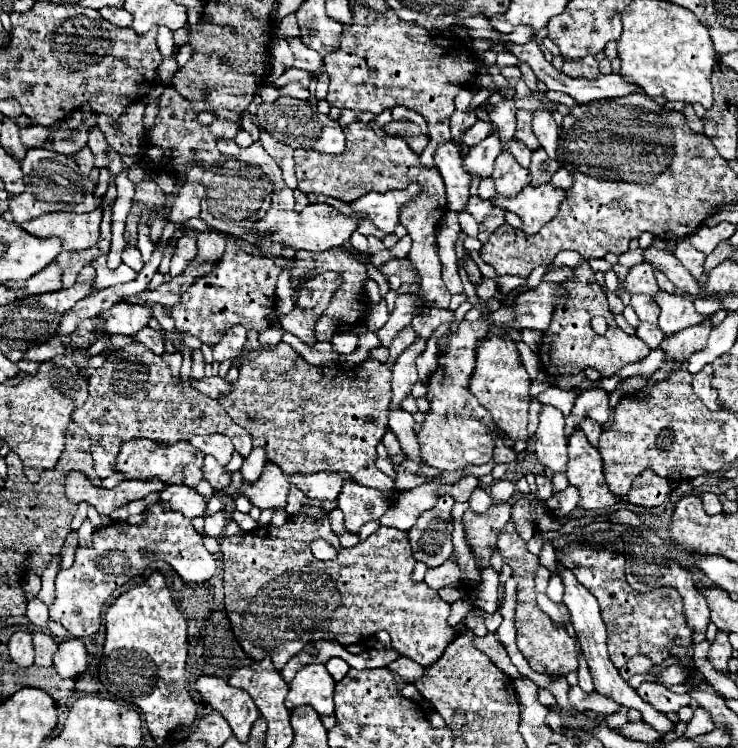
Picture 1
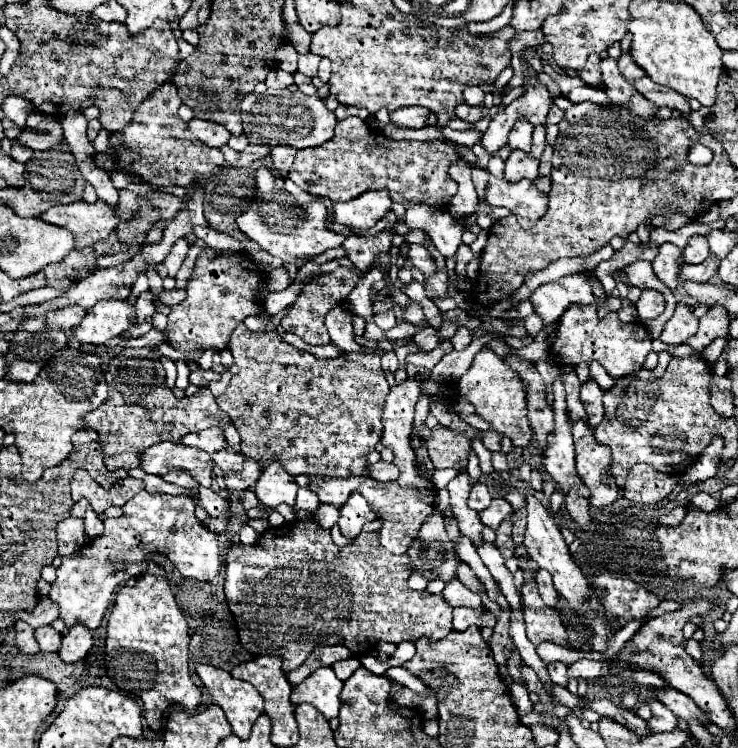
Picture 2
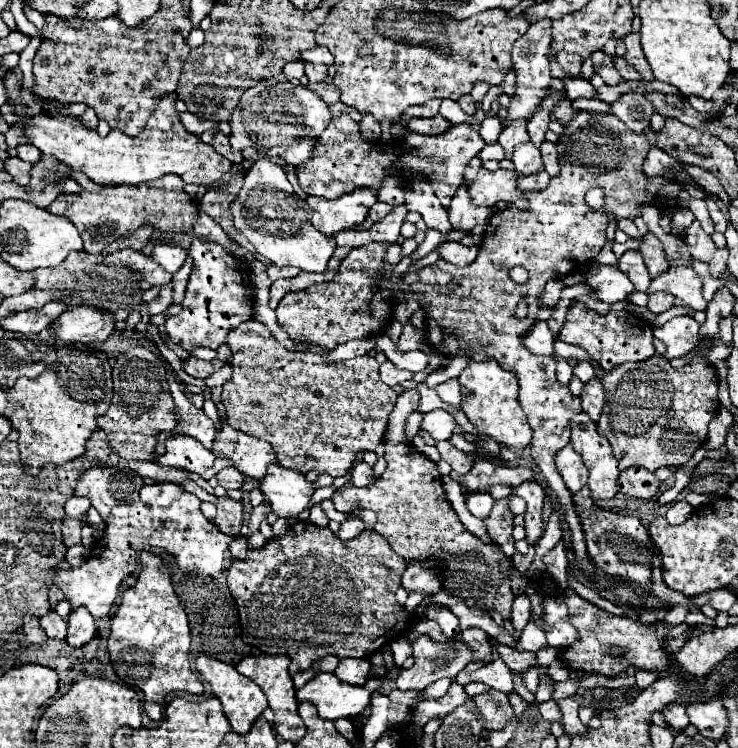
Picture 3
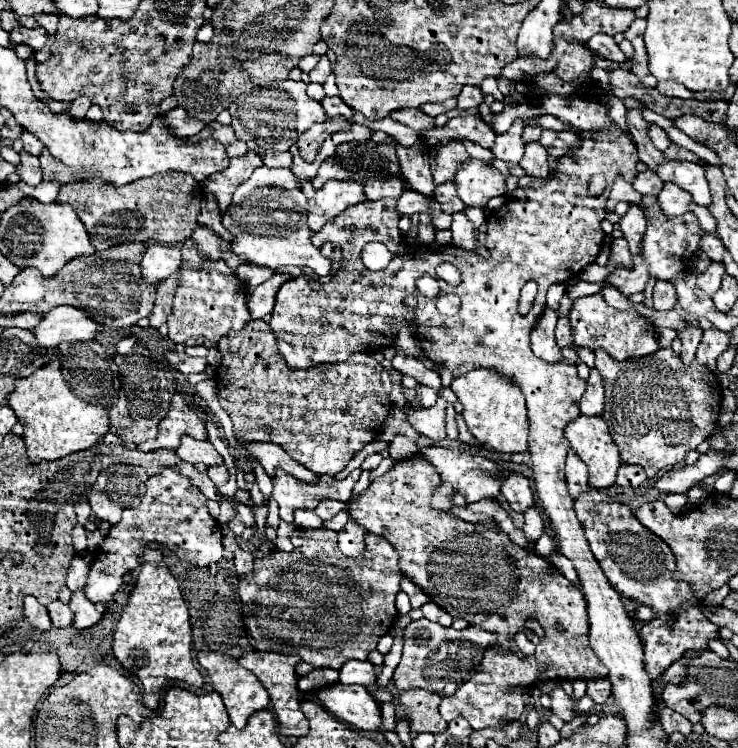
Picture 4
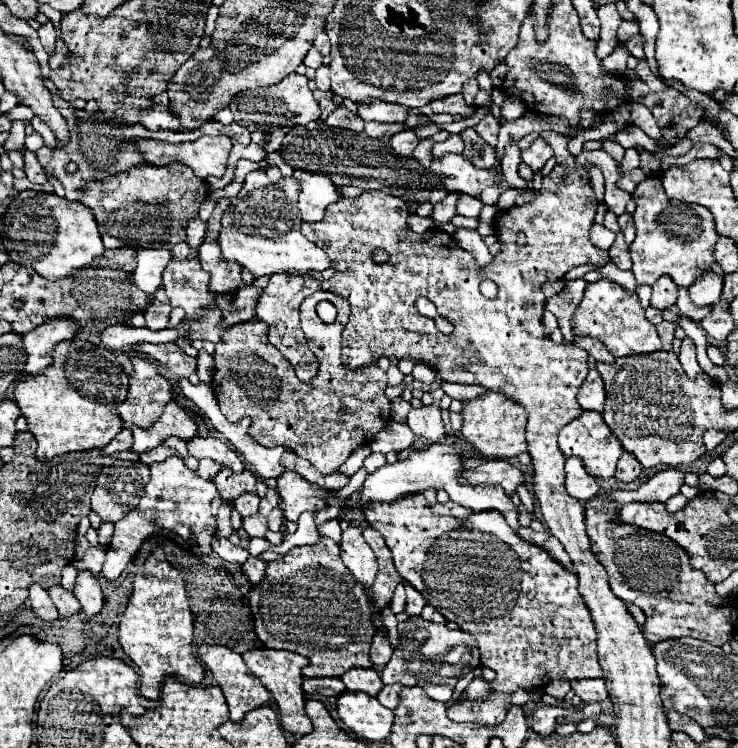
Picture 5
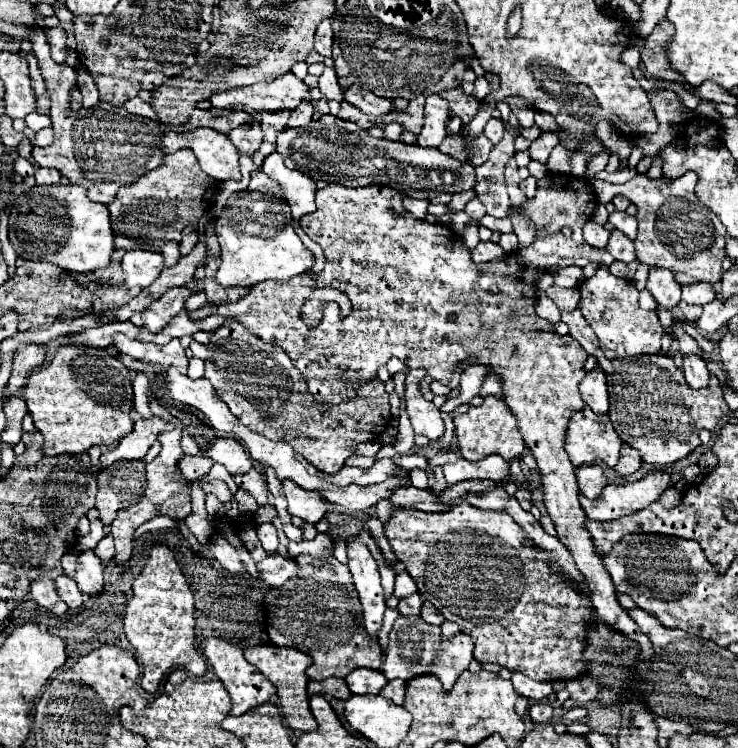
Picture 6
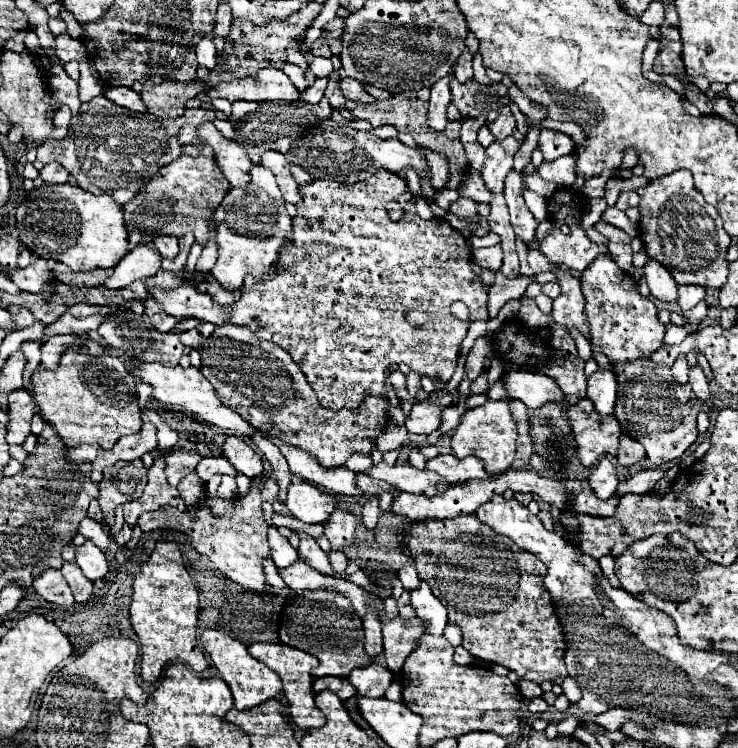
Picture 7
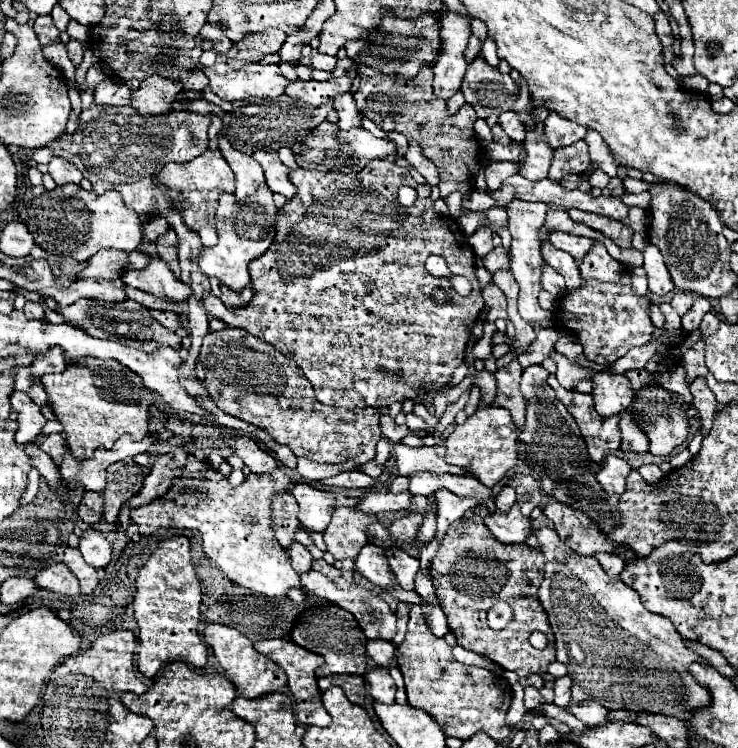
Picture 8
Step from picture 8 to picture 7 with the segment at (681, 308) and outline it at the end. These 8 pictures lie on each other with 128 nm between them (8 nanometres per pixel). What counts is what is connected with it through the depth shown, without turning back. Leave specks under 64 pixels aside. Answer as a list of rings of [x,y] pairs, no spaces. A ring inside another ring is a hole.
[[[678,286],[678,306],[682,310],[690,310],[694,308],[700,300],[704,300],[706,290],[704,288],[696,288],[696,286]]]

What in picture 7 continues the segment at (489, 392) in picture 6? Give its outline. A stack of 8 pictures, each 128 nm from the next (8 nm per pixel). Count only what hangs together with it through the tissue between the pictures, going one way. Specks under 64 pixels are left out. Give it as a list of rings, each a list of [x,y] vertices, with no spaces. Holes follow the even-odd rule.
[[[506,370],[504,388],[510,400],[524,402],[530,410],[544,404],[544,400],[560,400],[560,390],[538,372],[526,370]]]

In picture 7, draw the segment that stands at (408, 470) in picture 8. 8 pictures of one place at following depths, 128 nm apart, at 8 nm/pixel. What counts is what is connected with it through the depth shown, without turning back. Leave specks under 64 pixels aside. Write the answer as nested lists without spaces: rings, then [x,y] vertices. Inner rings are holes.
[[[452,454],[436,456],[434,460],[428,460],[426,468],[438,472],[450,484],[460,484],[464,480],[474,480],[474,478],[488,478],[488,472],[484,470],[484,462],[480,462],[476,458],[458,460]]]

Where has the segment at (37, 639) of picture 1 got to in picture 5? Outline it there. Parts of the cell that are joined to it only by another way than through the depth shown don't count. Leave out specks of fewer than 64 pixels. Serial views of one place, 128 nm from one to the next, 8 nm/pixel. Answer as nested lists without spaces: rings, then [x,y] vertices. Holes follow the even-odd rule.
[[[52,586],[48,590],[52,602],[56,604],[58,612],[60,612],[60,618],[70,618],[72,614],[76,614],[80,610],[80,604],[78,600],[72,596],[72,592],[66,592],[62,586]]]

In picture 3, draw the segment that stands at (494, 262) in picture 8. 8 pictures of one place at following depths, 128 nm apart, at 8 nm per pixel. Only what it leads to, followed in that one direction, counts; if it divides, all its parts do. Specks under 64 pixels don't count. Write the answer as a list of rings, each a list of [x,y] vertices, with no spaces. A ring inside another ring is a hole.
[[[464,182],[456,196],[452,198],[450,206],[448,206],[448,214],[450,214],[450,224],[460,230],[470,230],[474,228],[476,224],[486,224],[488,218],[490,218],[490,208],[480,208],[480,206],[474,206],[470,202],[470,194],[468,194],[468,184]]]

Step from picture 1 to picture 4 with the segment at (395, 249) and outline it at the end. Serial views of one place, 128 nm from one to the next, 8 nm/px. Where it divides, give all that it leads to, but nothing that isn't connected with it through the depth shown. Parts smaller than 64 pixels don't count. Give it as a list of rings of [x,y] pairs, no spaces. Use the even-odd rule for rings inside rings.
[[[396,144],[396,152],[400,158],[400,172],[408,190],[418,192],[426,198],[434,196],[434,182],[430,172],[430,160],[422,148],[404,148]]]

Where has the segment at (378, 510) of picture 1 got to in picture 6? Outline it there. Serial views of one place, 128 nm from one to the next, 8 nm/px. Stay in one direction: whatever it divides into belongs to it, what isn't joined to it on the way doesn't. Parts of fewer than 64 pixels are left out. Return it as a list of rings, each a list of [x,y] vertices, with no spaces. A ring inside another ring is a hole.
[[[358,536],[348,538],[348,568],[352,572],[352,578],[354,578],[362,608],[364,608],[368,634],[376,640],[376,632],[382,626],[386,604],[382,596],[378,564],[374,556],[370,554],[368,546]]]

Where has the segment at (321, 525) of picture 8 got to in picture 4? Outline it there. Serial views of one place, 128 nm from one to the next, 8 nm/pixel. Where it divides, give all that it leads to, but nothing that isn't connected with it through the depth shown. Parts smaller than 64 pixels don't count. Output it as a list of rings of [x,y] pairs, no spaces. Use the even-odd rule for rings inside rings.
[[[282,468],[274,470],[272,498],[280,508],[280,518],[288,524],[294,522],[294,510],[314,510],[322,498],[346,502],[352,496],[352,488],[362,470],[356,468],[340,482],[304,482],[288,476]]]

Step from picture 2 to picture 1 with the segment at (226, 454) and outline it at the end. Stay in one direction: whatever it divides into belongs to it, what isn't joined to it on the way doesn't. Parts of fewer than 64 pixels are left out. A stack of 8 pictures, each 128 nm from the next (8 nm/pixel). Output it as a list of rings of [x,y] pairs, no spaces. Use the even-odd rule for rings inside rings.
[[[214,456],[204,458],[204,478],[210,482],[214,492],[220,492],[222,488],[226,488],[230,484],[230,476],[224,472],[224,468],[220,464],[216,464]]]

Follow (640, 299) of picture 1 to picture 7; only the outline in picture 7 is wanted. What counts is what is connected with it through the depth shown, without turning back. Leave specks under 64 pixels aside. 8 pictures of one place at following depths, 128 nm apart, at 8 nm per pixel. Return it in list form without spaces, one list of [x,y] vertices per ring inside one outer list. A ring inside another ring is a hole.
[[[648,258],[644,266],[644,278],[650,286],[650,294],[662,302],[676,302],[678,300],[678,284],[672,280],[672,274],[656,260]]]

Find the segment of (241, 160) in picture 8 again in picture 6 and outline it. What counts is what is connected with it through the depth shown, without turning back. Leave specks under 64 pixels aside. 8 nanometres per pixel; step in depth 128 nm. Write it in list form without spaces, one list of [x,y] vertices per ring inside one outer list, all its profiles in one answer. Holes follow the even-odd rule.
[[[196,128],[192,132],[176,134],[166,132],[160,142],[160,150],[164,154],[172,154],[176,150],[190,148],[198,158],[200,168],[214,180],[240,180],[238,170],[238,150],[228,140],[228,136],[220,134],[212,128]]]

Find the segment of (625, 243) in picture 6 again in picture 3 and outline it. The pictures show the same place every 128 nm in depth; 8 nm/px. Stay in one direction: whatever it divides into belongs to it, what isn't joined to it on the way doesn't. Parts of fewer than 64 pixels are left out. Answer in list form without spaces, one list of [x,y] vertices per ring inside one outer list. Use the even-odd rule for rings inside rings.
[[[626,252],[620,258],[620,270],[632,280],[636,290],[642,290],[642,292],[648,290],[652,278],[650,278],[650,274],[646,270],[646,264],[644,264],[640,252]]]

